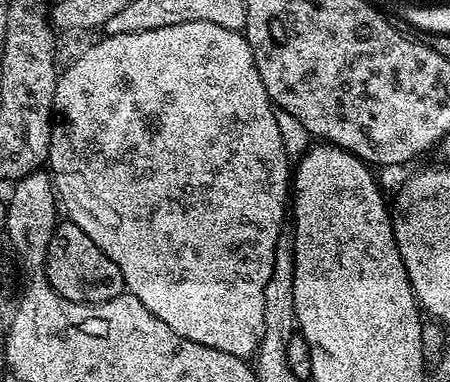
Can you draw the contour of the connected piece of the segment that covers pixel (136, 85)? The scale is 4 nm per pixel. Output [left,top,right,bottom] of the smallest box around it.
[46,21,294,358]

